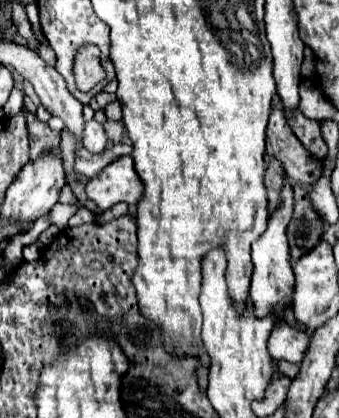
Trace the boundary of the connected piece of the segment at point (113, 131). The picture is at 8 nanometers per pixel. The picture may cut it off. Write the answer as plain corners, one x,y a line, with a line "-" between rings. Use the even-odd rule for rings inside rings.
105,122
103,128
105,128
107,136
109,136
113,142
121,142
121,138
123,138
123,134
125,134
125,128
123,128
121,122

